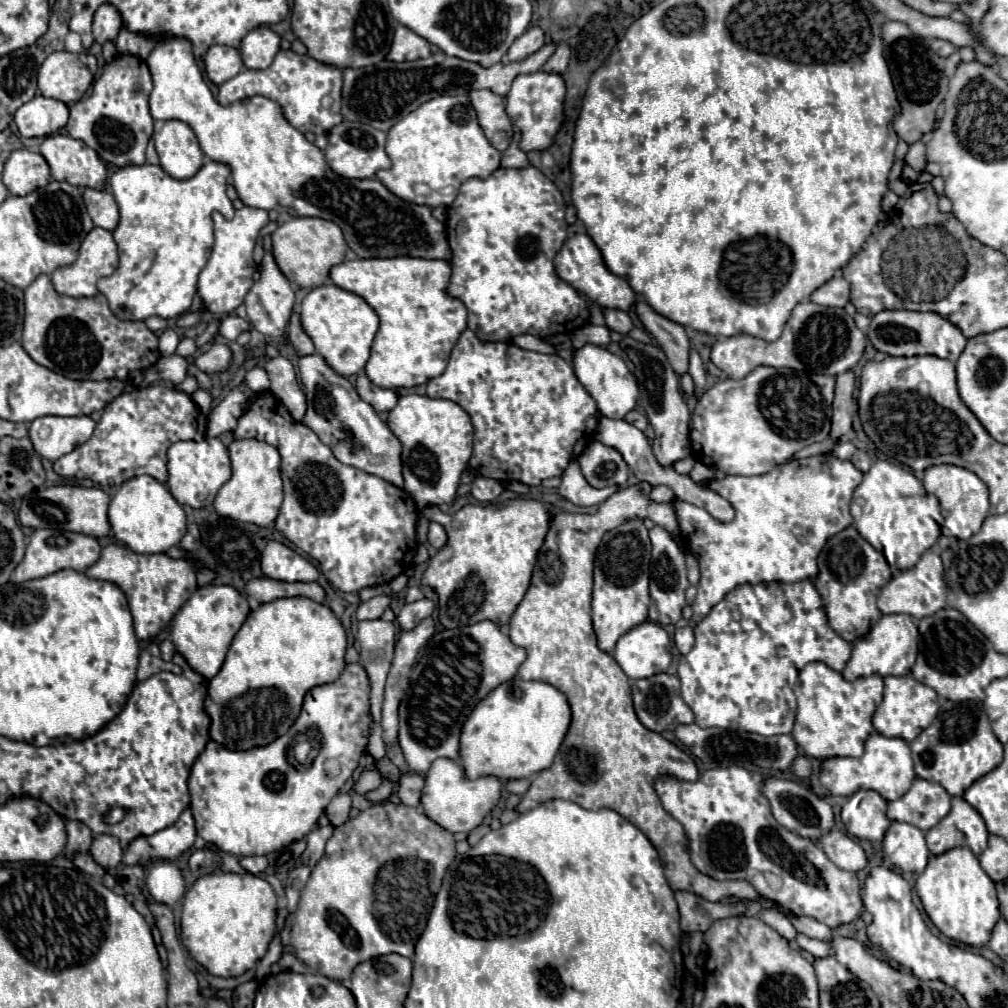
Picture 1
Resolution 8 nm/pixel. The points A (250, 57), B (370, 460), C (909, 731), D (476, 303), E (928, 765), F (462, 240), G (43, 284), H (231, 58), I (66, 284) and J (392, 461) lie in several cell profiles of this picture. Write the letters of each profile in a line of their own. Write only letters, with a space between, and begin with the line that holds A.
A
B J
C
D F
E
G
H
I

